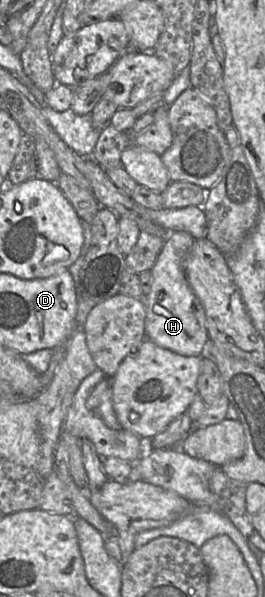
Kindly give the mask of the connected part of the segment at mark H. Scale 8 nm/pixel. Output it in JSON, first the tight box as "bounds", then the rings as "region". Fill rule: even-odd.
{"bounds":[141,232,208,356],"region":[[[170,232],[151,269],[153,282],[150,293],[141,298],[146,306],[146,338],[158,346],[183,356],[208,356],[208,333],[202,304],[194,294],[184,272],[184,259],[195,239],[187,232]]]}

